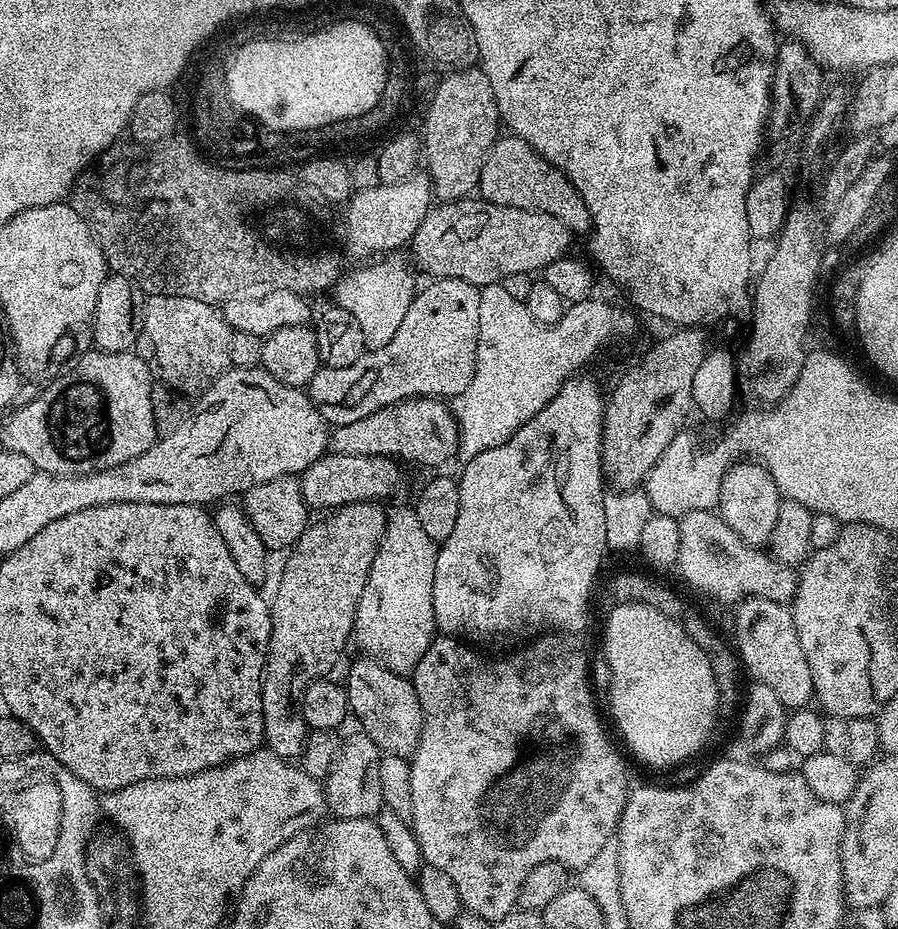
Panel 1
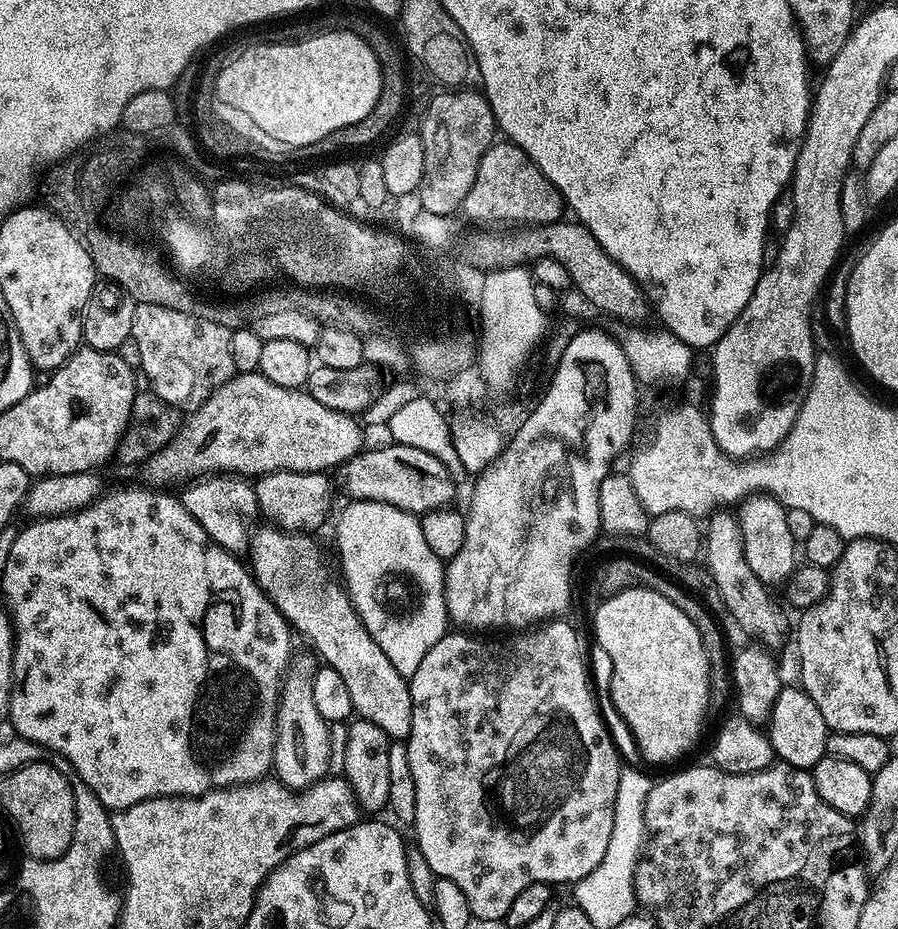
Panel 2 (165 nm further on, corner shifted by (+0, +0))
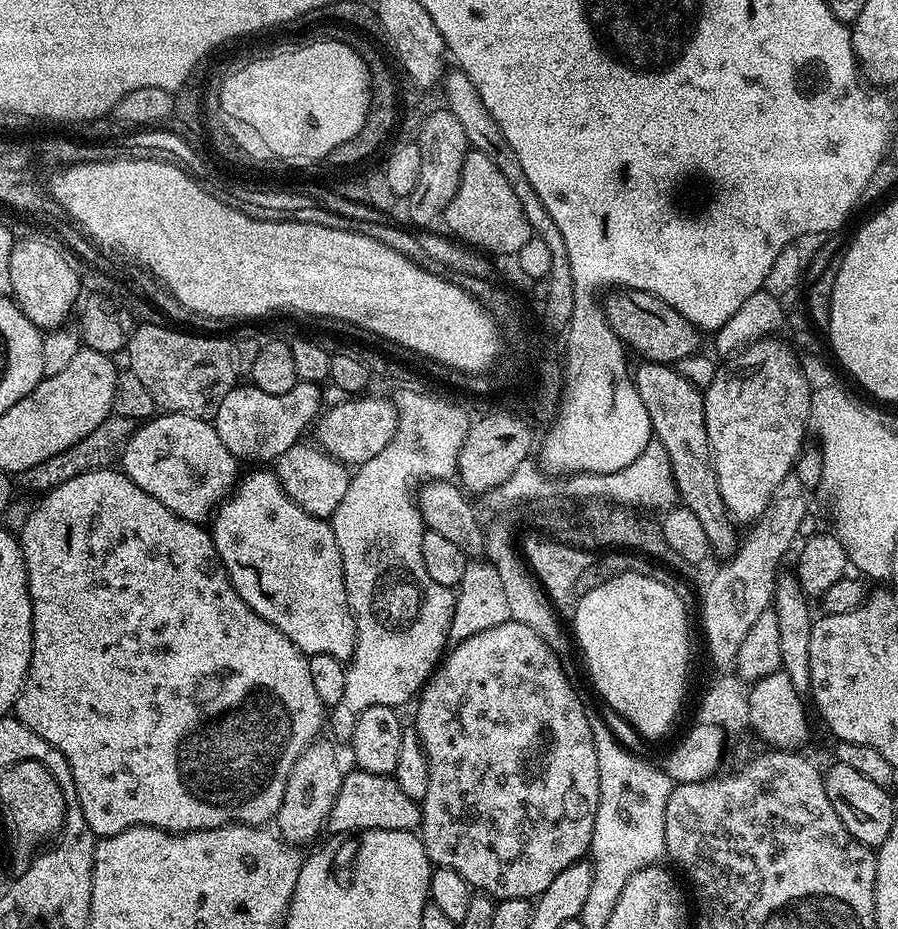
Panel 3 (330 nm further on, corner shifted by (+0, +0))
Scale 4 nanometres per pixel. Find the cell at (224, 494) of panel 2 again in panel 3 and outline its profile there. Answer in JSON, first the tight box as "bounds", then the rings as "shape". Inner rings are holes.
{"bounds":[118,412,238,521],"shape":[[[166,412],[144,420],[125,442],[118,464],[150,498],[158,498],[184,520],[207,521],[238,483],[238,460],[222,444],[213,425],[185,412]]]}

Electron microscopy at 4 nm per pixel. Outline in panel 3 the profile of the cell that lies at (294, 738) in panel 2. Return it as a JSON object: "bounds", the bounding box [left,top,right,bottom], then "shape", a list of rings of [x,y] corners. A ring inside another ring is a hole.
{"bounds":[274,739,340,846],"shape":[[[317,739],[297,758],[290,770],[288,785],[282,798],[282,806],[274,817],[279,835],[293,846],[305,846],[321,831],[325,831],[328,816],[332,813],[334,802],[340,793],[340,760],[336,752],[324,741]]]}

